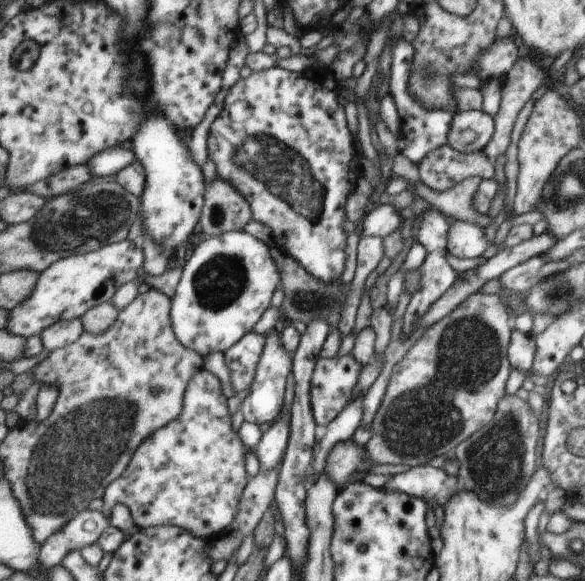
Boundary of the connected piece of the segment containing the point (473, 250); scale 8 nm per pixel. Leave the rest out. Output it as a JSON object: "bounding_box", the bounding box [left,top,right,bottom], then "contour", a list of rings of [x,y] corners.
{"bounding_box":[447,220,488,259],"contour":[[[456,220],[447,233],[447,251],[458,259],[476,259],[488,249],[486,235],[479,225]]]}

